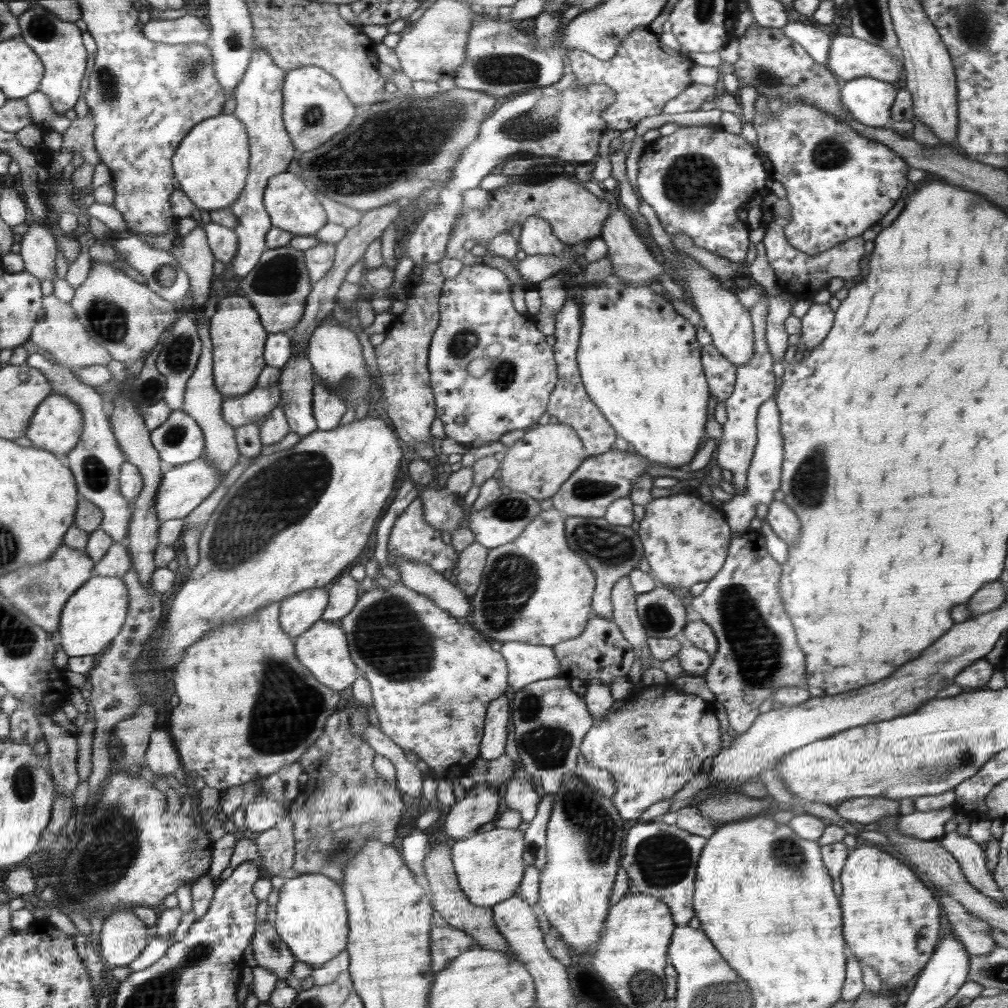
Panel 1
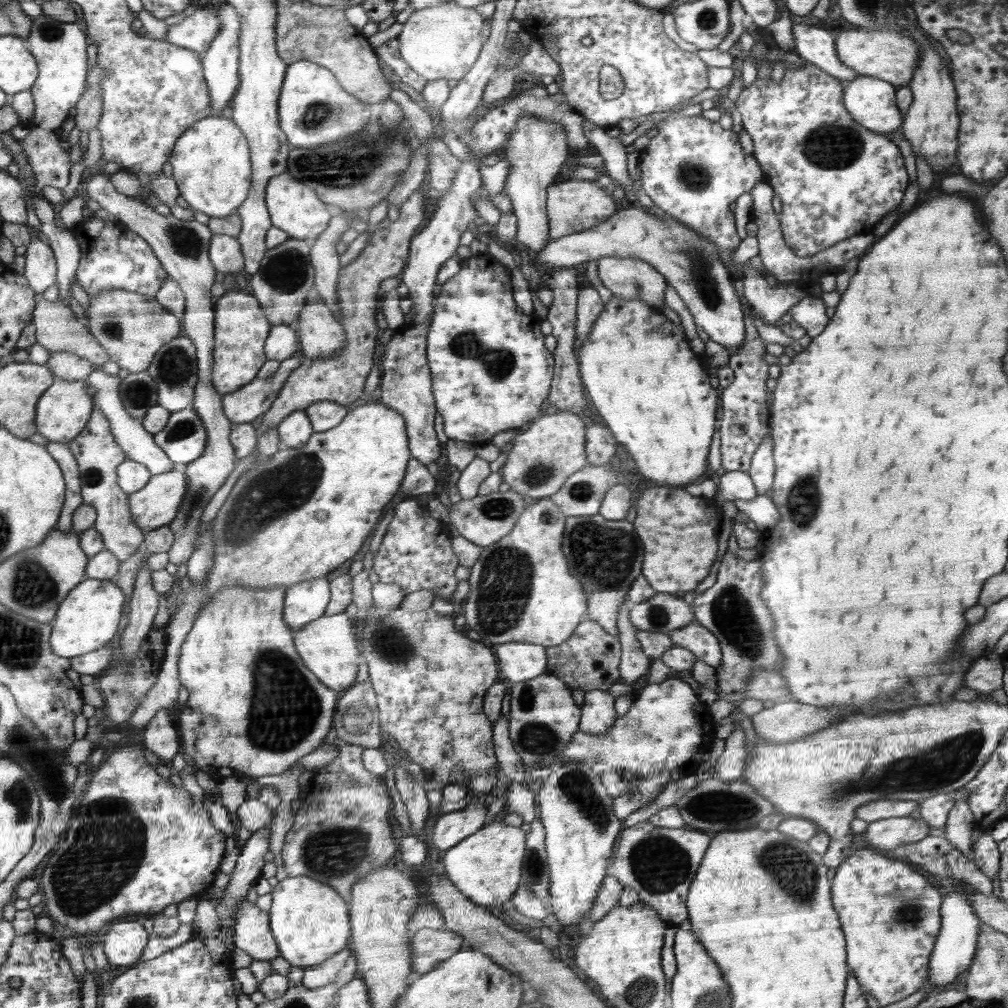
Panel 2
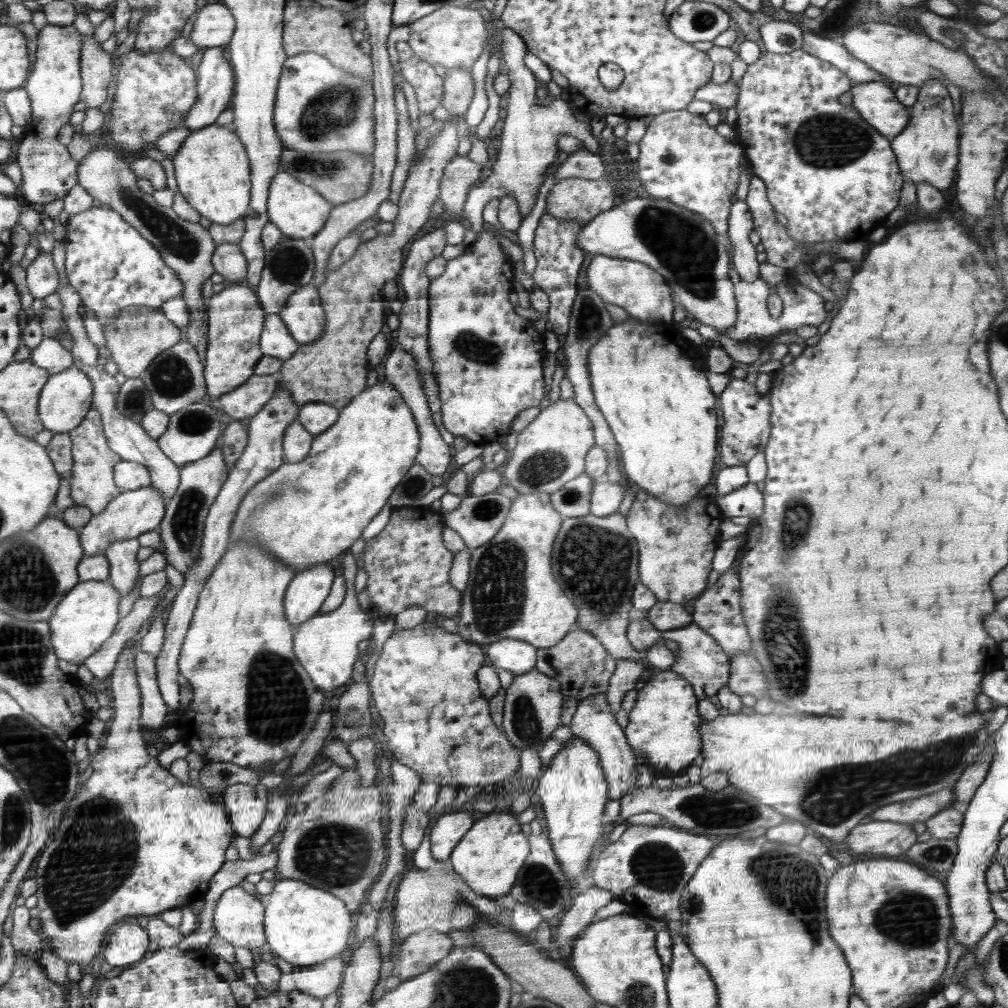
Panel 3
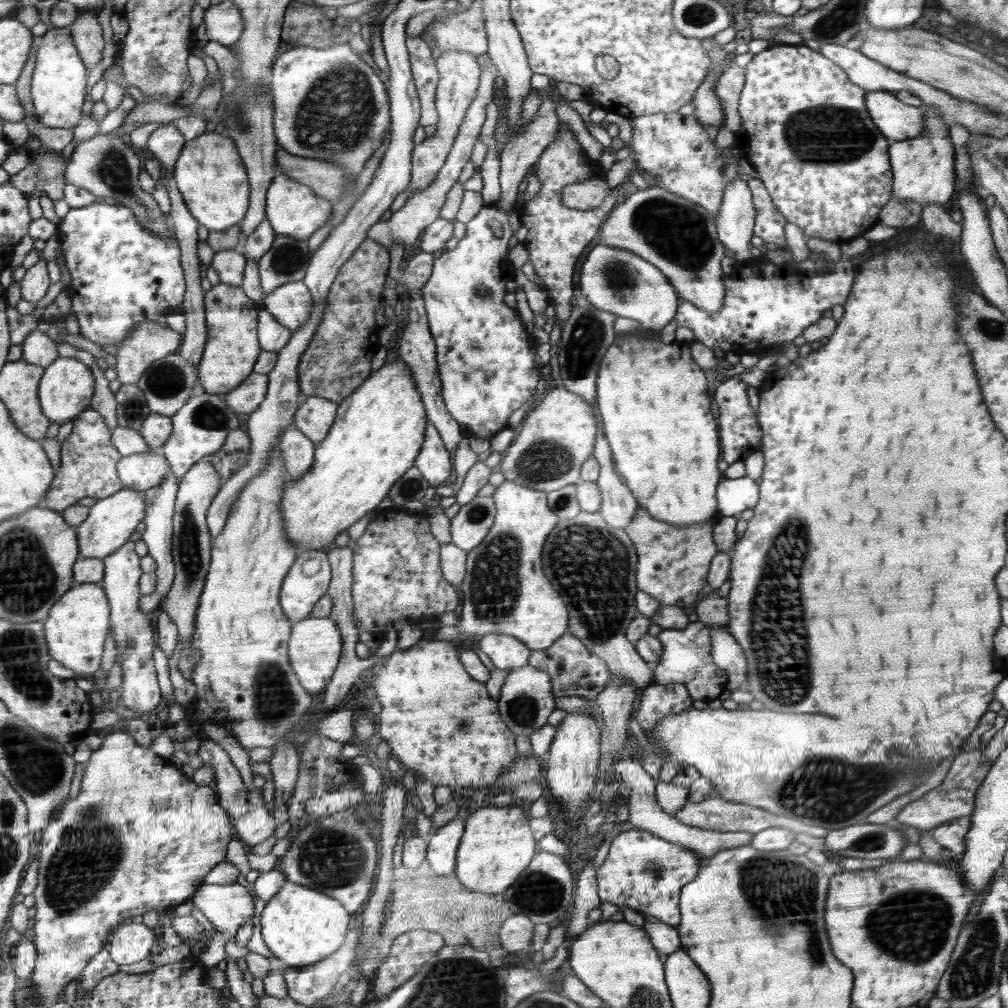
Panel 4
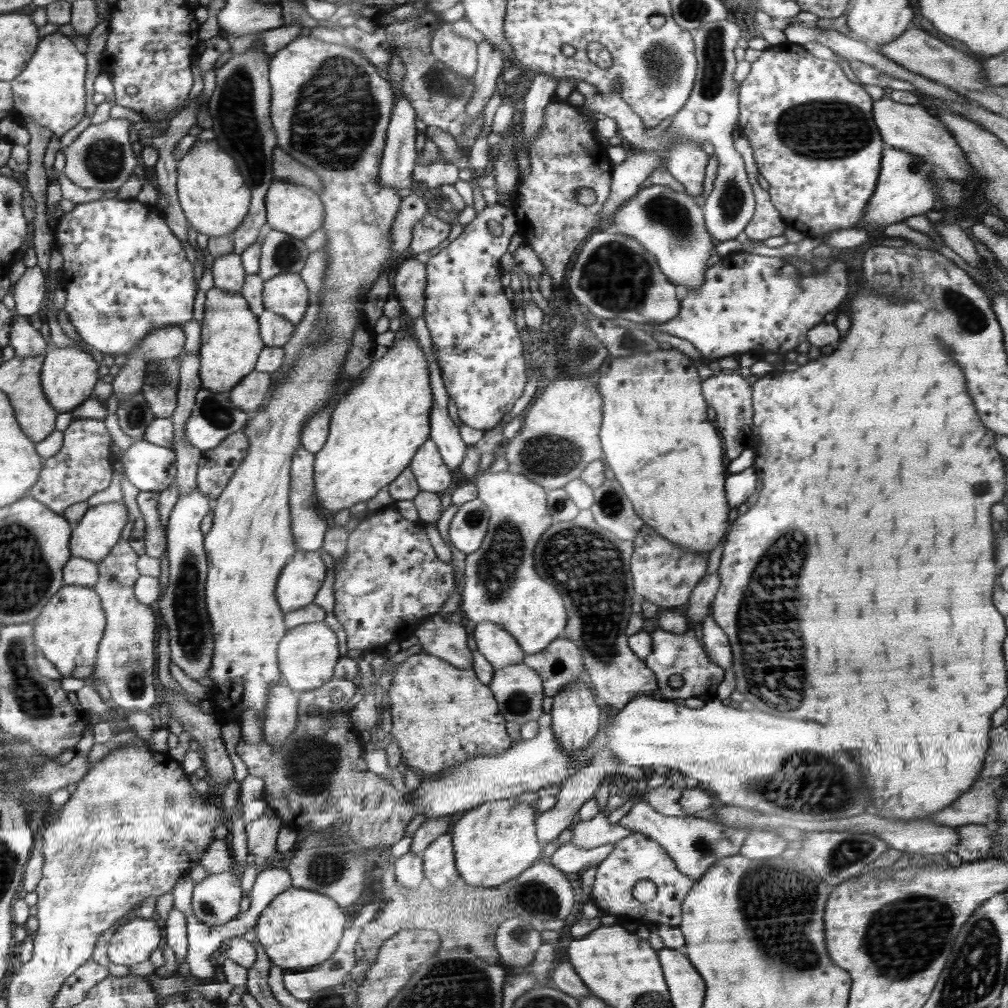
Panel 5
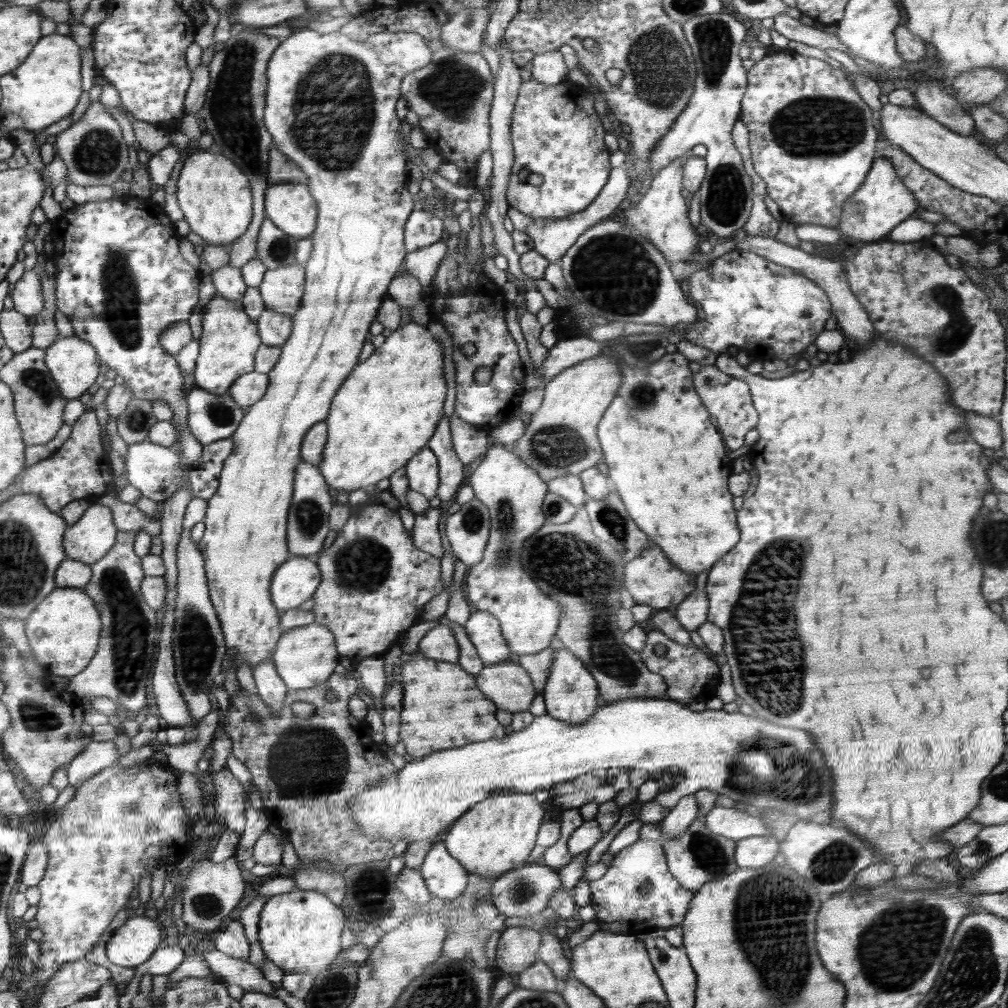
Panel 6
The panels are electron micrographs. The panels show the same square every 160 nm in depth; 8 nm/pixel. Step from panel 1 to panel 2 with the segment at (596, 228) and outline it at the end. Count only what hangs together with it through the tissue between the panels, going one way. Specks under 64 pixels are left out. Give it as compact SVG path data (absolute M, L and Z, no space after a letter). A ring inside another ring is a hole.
M568 180L549 187L549 235L551 239L584 232L608 220L616 213L614 200L590 180Z

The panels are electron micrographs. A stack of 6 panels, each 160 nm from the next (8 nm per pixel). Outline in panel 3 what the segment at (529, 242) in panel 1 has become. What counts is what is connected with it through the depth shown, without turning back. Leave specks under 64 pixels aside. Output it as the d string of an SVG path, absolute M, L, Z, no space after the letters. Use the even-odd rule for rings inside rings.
M511 28L502 29L498 38L501 42L501 64L506 69L510 80L510 88L507 93L508 106L504 126L502 126L502 136L498 139L500 149L497 154L496 163L492 173L485 178L483 183L474 189L469 189L466 201L459 219L468 219L472 224L472 230L480 235L483 231L482 212L487 203L492 199L502 199L509 194L514 196L520 217L526 218L534 208L538 190L544 182L544 176L548 168L556 162L558 156L558 139L566 135L574 137L584 143L584 149L598 154L600 147L597 140L591 134L591 127L588 122L594 118L593 115L585 116L587 120L578 120L572 116L568 104L562 100L562 106L558 108L538 106L536 104L538 82L532 70L528 69L524 63L524 56L527 51L525 39L518 32Z

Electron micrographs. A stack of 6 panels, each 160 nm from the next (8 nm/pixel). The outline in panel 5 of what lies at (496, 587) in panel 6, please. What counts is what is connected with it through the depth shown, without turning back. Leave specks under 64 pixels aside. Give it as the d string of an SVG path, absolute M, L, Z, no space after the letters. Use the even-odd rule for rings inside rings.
M488 469L476 476L472 482L477 486L477 497L485 501L492 518L489 520L488 534L481 549L466 556L460 613L464 621L475 625L492 622L502 626L517 639L526 655L544 651L544 646L548 647L550 642L556 640L568 623L568 614L564 610L564 602L558 590L554 590L554 586L540 586L542 578L538 578L534 570L534 548L540 536L553 523L547 509L547 491L529 477L508 470L490 473Z

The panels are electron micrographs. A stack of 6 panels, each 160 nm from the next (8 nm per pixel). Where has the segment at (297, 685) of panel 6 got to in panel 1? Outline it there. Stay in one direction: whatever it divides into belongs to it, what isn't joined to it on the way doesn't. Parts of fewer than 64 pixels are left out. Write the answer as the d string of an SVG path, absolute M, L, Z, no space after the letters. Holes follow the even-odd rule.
M320 620L296 640L298 660L320 680L321 684L334 691L342 691L352 686L358 668L351 655L349 639L343 626L336 625L336 622Z

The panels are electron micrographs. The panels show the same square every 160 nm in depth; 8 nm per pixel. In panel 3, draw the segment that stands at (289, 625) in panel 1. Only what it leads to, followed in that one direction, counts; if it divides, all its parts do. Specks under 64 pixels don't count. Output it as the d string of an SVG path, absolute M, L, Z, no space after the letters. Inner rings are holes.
M326 563L298 573L285 593L285 617L290 624L313 619L325 605L335 579L332 567Z

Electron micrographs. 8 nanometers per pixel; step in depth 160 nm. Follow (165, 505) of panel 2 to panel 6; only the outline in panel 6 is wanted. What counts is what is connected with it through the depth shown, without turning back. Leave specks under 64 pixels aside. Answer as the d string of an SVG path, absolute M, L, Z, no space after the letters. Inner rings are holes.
M93 500L84 514L65 531L65 553L72 560L92 566L113 549L118 531L112 509L105 502Z

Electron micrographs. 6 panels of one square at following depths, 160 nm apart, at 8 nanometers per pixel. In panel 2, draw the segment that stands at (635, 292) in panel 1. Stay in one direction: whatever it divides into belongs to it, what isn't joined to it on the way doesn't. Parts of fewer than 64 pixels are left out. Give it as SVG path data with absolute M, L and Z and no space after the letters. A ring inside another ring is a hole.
M614 295L612 299L604 305L604 310L596 318L590 334L586 337L584 346L579 348L578 356L581 361L582 380L585 381L587 395L590 397L590 402L596 406L601 418L606 423L606 426L617 437L620 447L626 448L632 460L638 466L640 476L654 485L668 485L672 487L682 486L682 484L690 484L696 480L696 476L702 476L708 464L708 446L714 434L714 426L716 426L716 410L718 410L718 396L714 392L714 388L710 386L710 378L700 362L700 358L690 350L684 327L682 325L674 326L664 314L660 311L652 310L648 305L646 310L622 310L624 304L628 304L625 298Z

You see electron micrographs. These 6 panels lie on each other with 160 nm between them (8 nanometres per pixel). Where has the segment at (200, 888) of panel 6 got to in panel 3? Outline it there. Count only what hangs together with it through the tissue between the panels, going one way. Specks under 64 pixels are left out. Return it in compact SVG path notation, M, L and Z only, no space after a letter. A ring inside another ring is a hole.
M240 885L225 890L216 903L213 928L226 942L238 948L257 948L262 952L267 947L265 937L265 908L261 902Z

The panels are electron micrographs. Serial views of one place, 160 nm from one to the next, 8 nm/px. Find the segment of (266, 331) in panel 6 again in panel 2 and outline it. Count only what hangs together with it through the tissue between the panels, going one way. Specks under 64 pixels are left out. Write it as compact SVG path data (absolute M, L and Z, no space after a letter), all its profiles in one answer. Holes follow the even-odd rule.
M286 324L272 326L265 340L265 355L268 358L283 361L292 358L299 350L300 341L295 327Z

